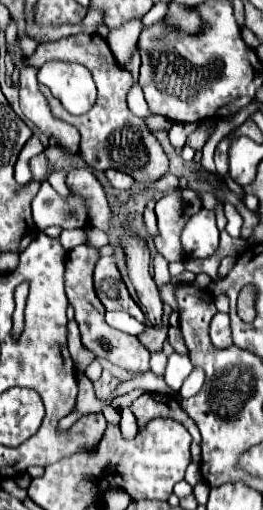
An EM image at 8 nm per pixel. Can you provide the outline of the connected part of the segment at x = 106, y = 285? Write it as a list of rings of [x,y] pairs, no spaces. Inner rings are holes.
[[[112,256],[100,258],[96,262],[94,272],[96,272],[96,296],[100,298],[106,310],[124,310],[130,316],[134,316],[138,322],[146,322],[144,312],[130,298]]]

